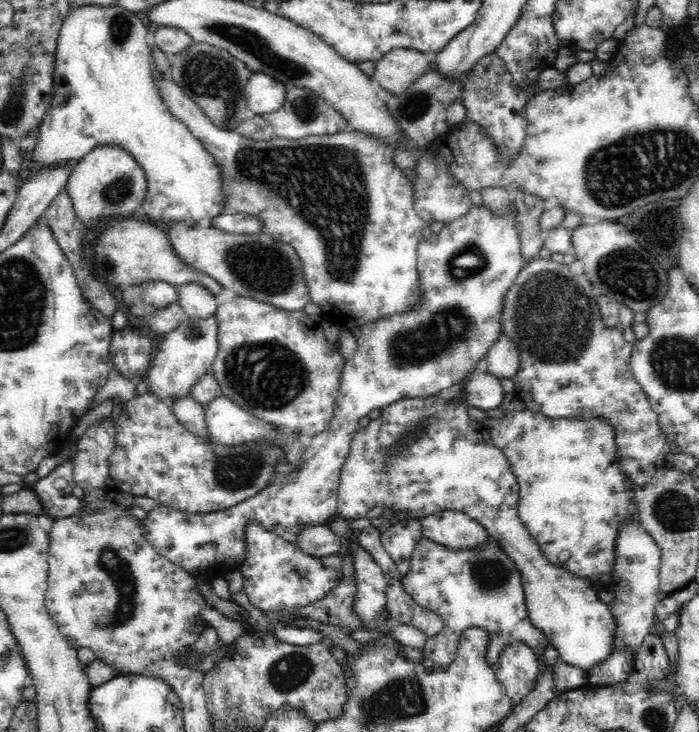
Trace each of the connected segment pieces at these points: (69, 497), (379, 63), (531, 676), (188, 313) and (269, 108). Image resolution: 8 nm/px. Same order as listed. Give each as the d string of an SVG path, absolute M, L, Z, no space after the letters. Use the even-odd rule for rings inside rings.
M70 459L58 466L46 478L38 479L27 487L44 505L45 512L55 520L73 516L75 512L86 508L83 500L75 498L72 494L75 483L73 482L73 462Z
M394 48L375 62L373 75L384 90L392 95L402 95L418 77L432 70L434 60L434 53Z
M510 641L502 649L497 663L491 665L505 693L517 705L534 686L540 662L533 648L521 641Z
M190 281L181 284L178 288L179 303L186 318L208 318L215 314L218 308L216 297L206 286Z
M259 70L251 72L244 94L249 115L263 116L282 108L287 92L282 81Z

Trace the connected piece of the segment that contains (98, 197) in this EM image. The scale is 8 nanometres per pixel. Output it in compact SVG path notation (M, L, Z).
M98 145L74 164L65 187L72 197L76 219L90 238L95 224L103 217L132 217L131 214L145 199L148 179L145 168L126 149L116 145Z

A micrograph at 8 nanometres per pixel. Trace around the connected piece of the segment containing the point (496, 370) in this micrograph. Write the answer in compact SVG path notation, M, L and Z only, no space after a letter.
M500 335L498 340L489 348L484 358L483 369L494 373L494 376L499 379L512 379L520 368L518 348L519 346L510 339L510 336Z

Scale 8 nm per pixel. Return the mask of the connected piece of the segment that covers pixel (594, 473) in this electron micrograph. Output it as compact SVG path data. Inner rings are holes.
M505 394L502 404L498 408L488 410L488 416L485 418L484 427L488 429L488 435L492 439L492 443L497 445L499 449L505 452L505 456L509 461L511 470L517 476L519 485L519 502L517 511L521 522L526 527L530 535L534 537L536 543L539 544L543 555L551 562L552 565L558 566L575 574L576 576L593 581L602 581L605 583L612 581L612 572L614 566L614 548L616 548L616 537L618 537L621 525L629 519L637 518L638 520L638 505L636 493L631 490L631 481L621 469L617 462L616 450L616 433L612 423L608 423L608 419L604 415L596 415L585 419L570 419L570 418L550 418L544 416L541 412L532 412L521 398L516 394Z

